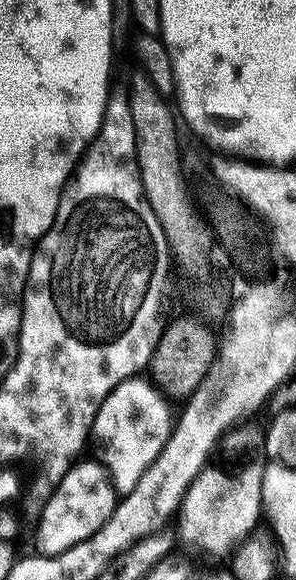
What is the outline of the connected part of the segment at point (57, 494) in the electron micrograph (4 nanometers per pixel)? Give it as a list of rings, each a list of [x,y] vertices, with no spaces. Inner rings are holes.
[[[77,461],[66,472],[66,476],[62,476],[35,523],[36,546],[41,550],[41,555],[61,554],[66,552],[66,548],[74,548],[74,544],[94,536],[94,532],[98,532],[114,512],[118,495],[112,487],[108,471],[99,461],[84,461]]]

